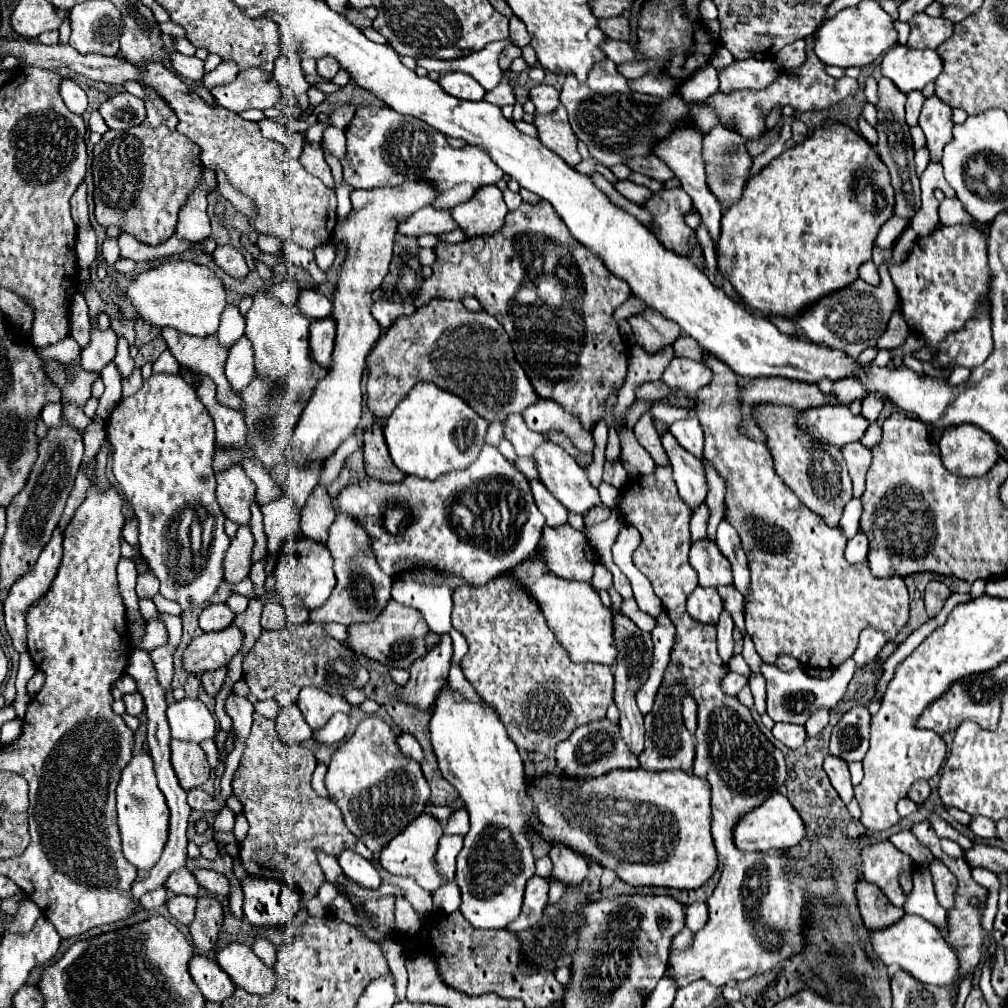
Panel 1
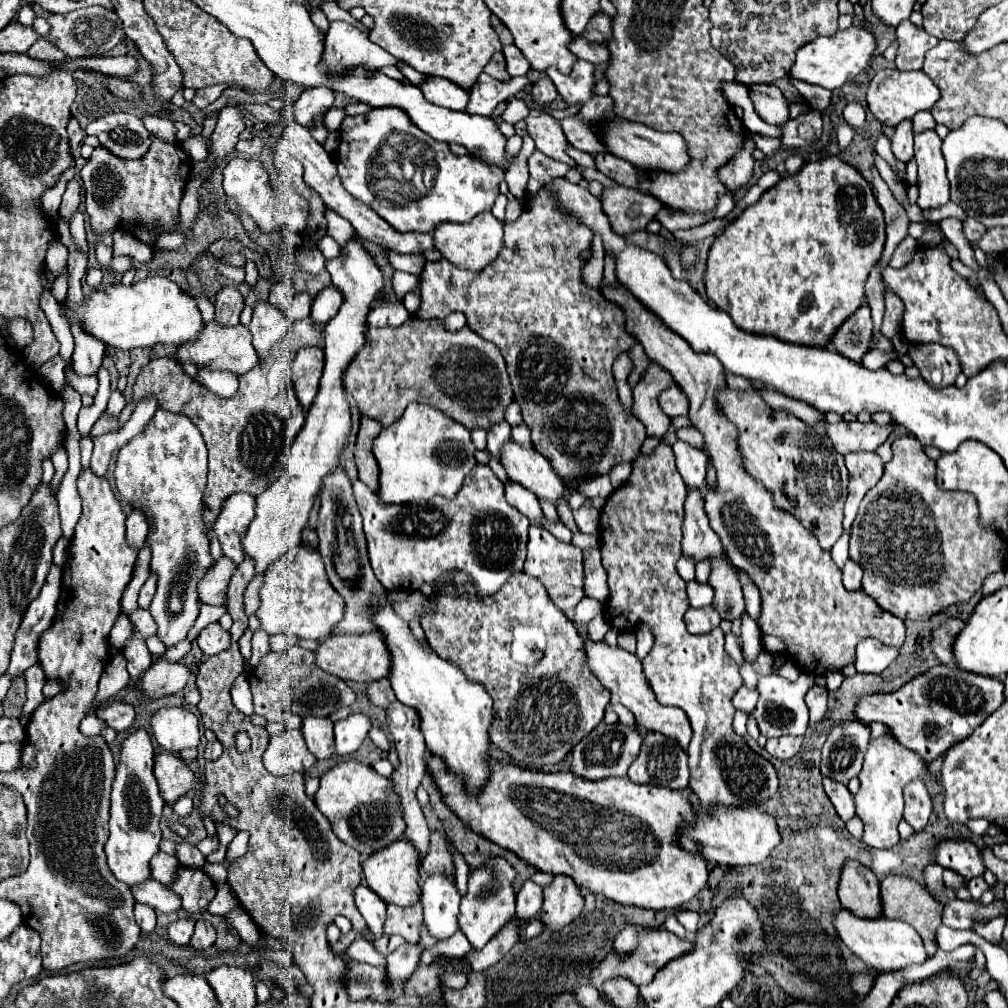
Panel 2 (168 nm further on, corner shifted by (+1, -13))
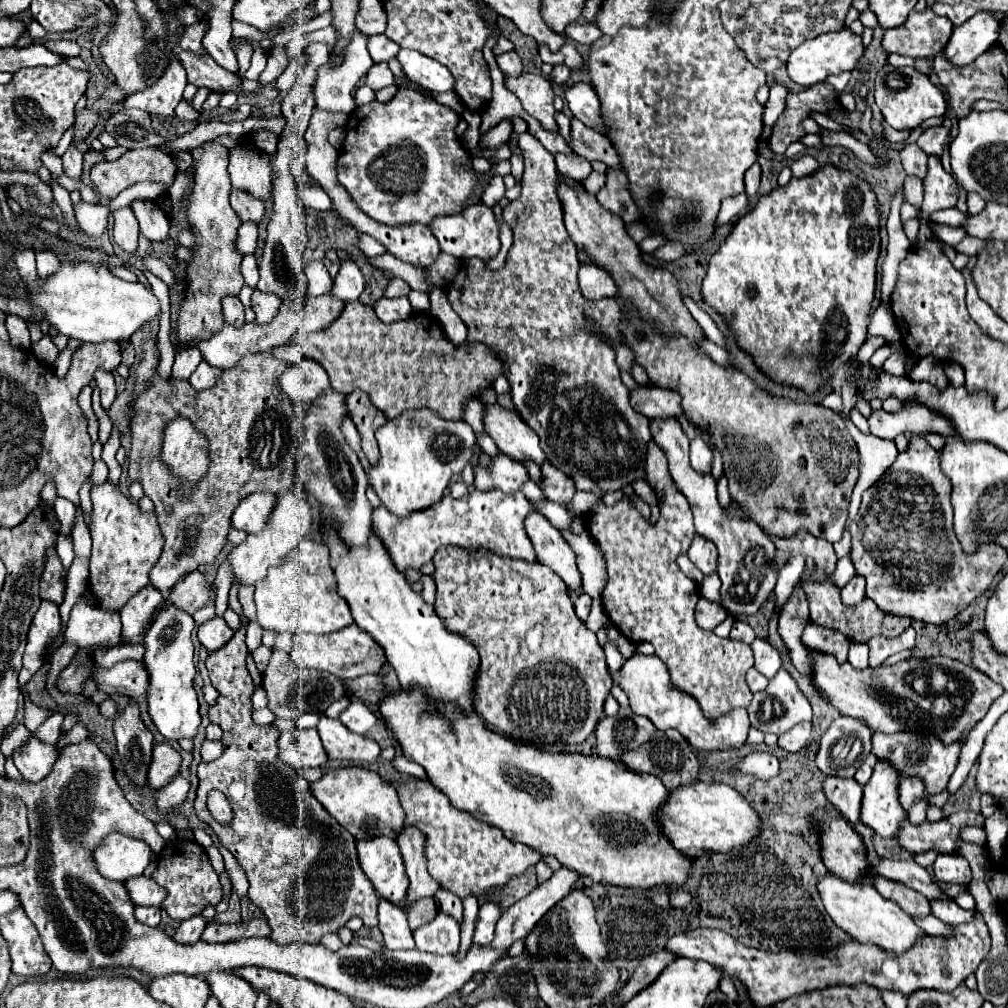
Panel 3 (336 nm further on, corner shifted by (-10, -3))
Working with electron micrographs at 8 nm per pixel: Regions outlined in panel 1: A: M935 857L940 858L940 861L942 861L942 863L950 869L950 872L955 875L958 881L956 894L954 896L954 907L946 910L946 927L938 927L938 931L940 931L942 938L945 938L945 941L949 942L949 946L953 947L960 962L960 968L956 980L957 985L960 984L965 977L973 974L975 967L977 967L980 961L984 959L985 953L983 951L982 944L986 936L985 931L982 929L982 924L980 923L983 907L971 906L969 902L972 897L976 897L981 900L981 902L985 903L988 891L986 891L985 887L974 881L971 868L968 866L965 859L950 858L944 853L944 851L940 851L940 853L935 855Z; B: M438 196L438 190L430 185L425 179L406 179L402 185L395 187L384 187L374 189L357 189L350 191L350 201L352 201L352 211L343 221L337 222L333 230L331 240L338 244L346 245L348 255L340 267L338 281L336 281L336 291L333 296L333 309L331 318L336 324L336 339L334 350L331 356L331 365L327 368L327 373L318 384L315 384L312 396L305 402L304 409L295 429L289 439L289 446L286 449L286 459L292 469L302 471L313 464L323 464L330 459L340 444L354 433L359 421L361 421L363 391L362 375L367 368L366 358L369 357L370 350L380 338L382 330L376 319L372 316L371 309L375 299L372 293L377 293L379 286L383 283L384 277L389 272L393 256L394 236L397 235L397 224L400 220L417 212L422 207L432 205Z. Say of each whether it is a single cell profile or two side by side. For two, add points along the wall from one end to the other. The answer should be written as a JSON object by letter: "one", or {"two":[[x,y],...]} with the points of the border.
{"A":"one","B":"one"}

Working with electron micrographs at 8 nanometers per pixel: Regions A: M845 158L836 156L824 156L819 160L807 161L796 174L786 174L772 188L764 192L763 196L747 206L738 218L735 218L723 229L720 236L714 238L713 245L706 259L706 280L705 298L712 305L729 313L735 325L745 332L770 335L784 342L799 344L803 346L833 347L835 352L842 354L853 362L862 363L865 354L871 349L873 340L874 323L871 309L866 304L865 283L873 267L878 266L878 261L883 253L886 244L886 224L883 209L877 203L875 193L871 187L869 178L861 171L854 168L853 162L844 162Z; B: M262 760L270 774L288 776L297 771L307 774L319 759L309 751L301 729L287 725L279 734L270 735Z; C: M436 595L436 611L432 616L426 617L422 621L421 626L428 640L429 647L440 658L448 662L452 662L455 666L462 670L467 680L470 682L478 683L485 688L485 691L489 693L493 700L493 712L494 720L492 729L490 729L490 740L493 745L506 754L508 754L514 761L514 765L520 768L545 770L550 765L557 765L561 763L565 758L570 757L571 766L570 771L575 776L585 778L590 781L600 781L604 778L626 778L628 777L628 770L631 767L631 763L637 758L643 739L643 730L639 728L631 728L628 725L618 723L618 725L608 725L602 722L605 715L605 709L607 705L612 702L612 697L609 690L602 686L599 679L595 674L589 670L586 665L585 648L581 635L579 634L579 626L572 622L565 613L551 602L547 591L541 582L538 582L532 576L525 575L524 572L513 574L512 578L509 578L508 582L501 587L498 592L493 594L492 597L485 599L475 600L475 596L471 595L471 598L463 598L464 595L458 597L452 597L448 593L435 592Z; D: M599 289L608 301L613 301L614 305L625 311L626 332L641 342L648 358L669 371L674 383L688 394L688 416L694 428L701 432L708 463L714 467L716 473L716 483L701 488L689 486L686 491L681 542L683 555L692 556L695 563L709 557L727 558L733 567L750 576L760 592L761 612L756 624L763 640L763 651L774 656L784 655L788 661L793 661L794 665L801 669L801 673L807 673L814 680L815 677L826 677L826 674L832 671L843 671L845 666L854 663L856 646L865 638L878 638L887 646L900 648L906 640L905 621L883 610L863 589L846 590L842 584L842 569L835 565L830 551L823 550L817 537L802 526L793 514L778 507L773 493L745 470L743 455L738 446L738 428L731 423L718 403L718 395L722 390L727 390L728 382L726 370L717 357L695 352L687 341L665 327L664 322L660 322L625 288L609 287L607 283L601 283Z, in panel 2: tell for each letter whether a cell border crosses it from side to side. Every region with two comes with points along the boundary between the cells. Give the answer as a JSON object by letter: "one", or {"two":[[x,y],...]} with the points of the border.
{"A":{"two":[[865,303],[863,302],[837,327],[830,335],[827,345]]},"B":"one","C":{"two":[[601,722],[571,749],[569,756]]},"D":{"two":[[700,488],[708,523],[719,538],[727,557]]}}

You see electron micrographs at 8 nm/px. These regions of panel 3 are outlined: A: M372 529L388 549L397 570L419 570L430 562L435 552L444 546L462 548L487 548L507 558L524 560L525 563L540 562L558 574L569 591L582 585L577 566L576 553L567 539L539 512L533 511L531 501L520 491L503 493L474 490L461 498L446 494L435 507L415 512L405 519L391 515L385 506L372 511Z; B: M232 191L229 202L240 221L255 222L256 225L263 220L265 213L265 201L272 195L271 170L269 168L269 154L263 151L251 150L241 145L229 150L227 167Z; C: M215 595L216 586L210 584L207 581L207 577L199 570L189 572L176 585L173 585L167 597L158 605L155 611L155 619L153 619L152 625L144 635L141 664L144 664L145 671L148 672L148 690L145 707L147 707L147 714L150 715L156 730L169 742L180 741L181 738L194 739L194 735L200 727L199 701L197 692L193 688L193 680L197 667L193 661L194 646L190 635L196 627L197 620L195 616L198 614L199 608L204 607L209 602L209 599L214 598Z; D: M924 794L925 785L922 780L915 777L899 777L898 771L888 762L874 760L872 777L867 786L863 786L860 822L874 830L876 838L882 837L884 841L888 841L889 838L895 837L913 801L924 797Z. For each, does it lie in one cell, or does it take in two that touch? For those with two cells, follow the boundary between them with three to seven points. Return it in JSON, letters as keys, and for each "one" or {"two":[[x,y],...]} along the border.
{"A":{"two":[[532,511],[524,517],[523,530],[529,539],[537,561]]},"B":{"two":[[232,189],[234,187],[243,189],[264,201]]},"C":{"two":[[155,615],[170,604],[194,616]]},"D":{"two":[[899,777],[897,800],[899,805],[906,811]]}}

